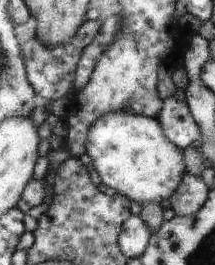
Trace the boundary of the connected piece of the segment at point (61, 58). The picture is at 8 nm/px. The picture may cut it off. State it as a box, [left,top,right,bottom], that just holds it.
[22,19,102,102]

